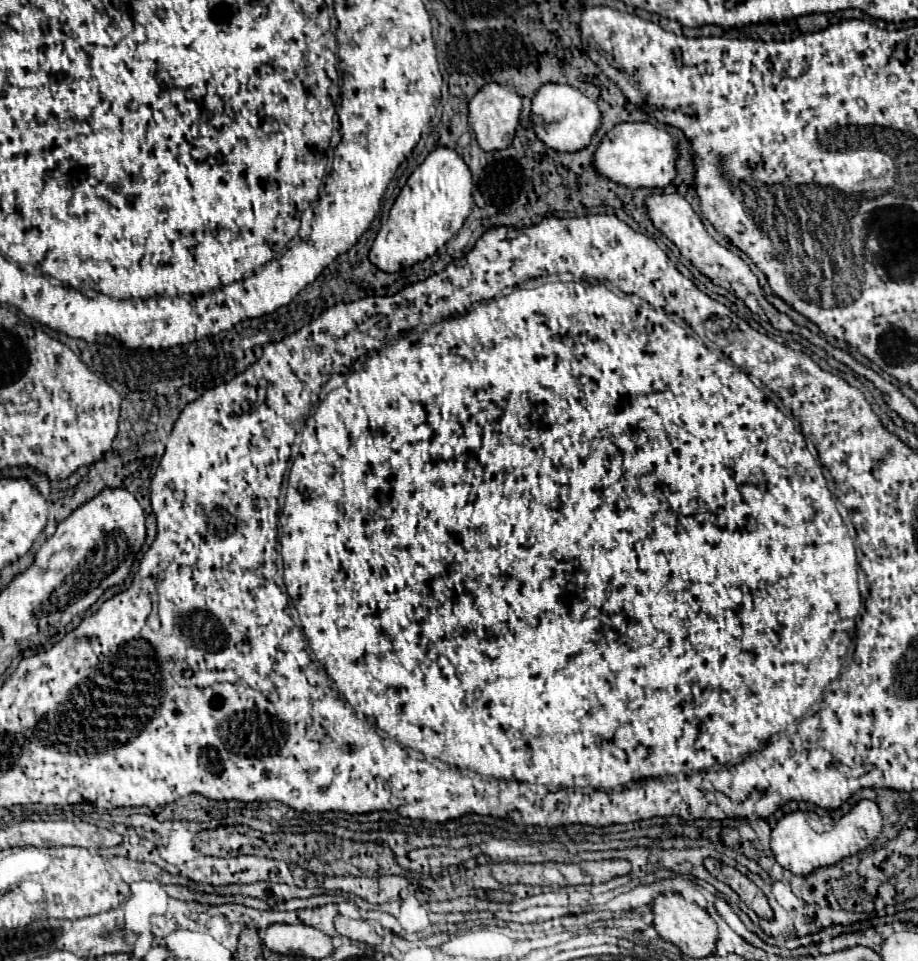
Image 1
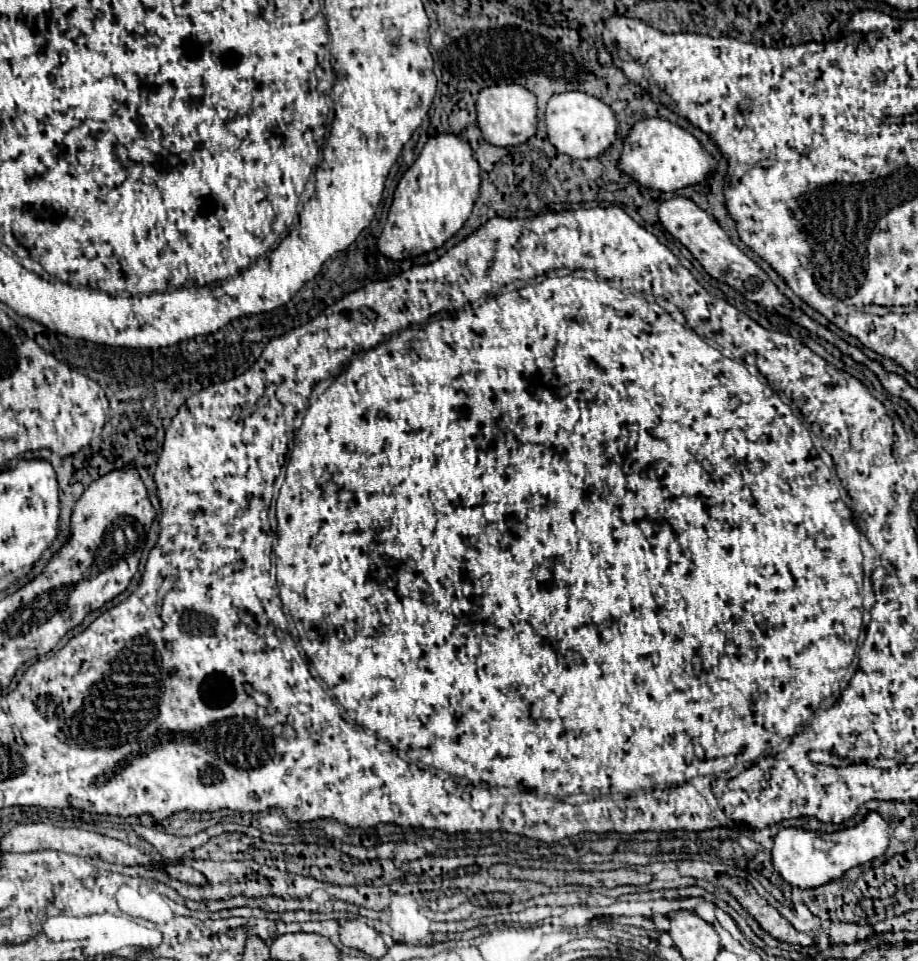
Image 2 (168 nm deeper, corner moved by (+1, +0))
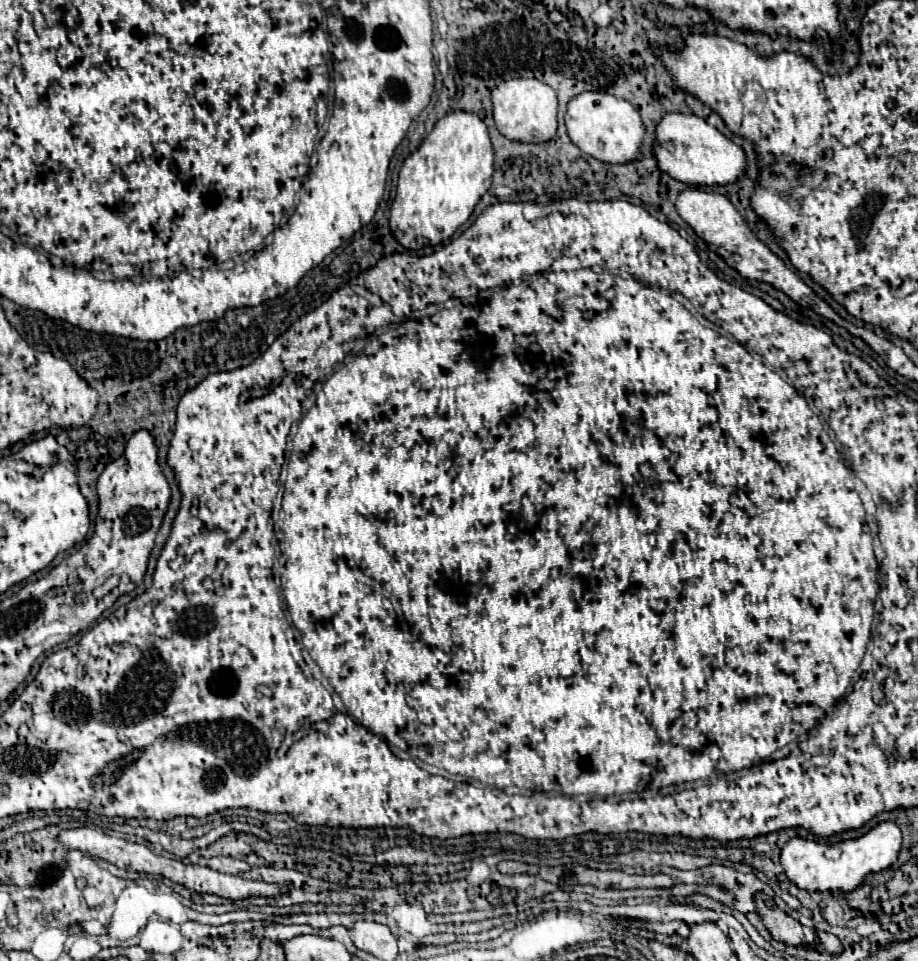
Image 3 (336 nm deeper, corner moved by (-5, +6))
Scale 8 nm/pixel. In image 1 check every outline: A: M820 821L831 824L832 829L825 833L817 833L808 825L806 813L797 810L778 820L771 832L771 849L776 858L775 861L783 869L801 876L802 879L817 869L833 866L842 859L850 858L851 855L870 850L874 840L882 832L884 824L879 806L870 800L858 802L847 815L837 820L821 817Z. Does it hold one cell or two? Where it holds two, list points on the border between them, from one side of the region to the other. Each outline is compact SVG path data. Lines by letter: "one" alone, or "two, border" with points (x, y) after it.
A: one

